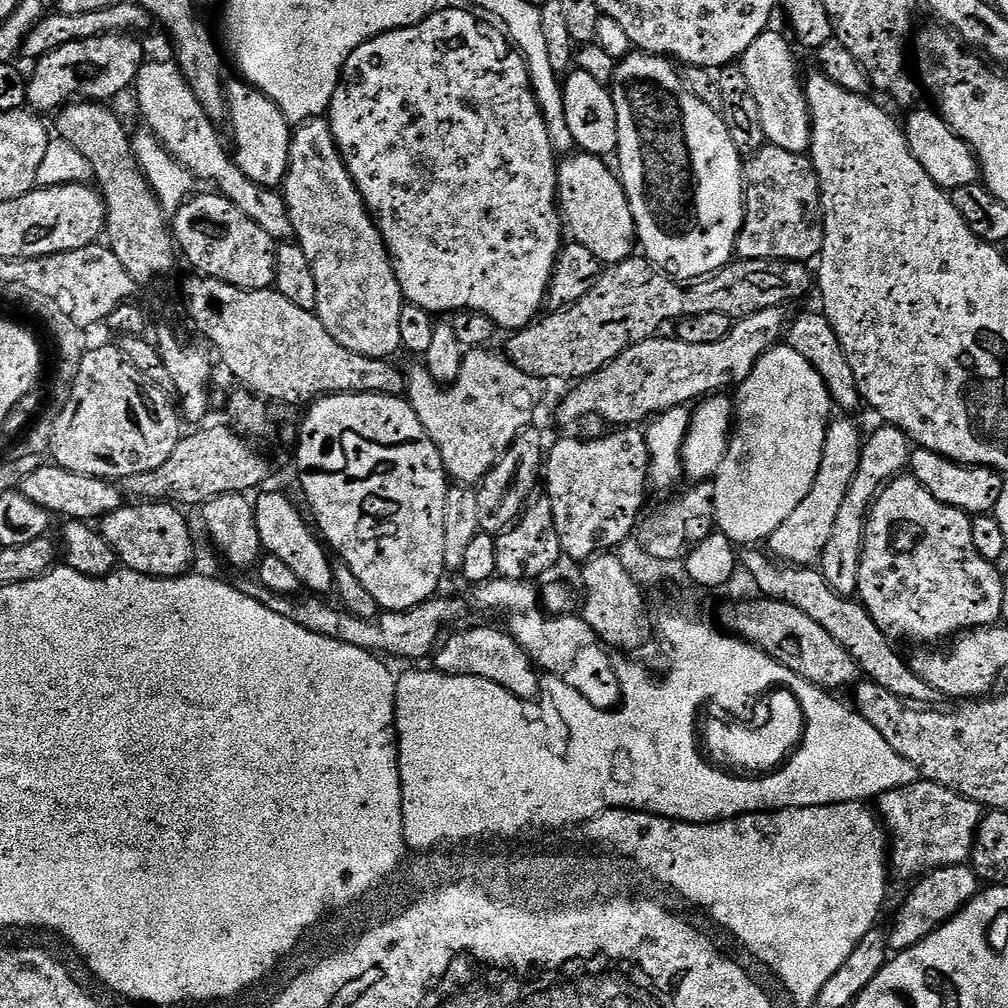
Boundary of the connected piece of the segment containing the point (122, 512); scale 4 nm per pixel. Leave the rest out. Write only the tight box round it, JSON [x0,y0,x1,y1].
[98,502,194,579]

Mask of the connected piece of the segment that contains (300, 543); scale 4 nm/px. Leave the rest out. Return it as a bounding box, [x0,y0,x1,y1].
[254,492,335,596]

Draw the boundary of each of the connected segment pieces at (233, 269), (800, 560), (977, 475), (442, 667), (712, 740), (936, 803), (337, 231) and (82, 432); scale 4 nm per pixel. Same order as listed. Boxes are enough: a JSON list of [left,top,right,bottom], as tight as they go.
[[171,191,277,290],[766,418,865,566],[910,446,1006,516],[434,628,542,702],[692,682,808,782],[878,779,982,878],[282,119,406,360],[50,346,182,482]]

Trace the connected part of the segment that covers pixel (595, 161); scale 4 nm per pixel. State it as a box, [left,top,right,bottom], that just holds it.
[557,153,636,266]

